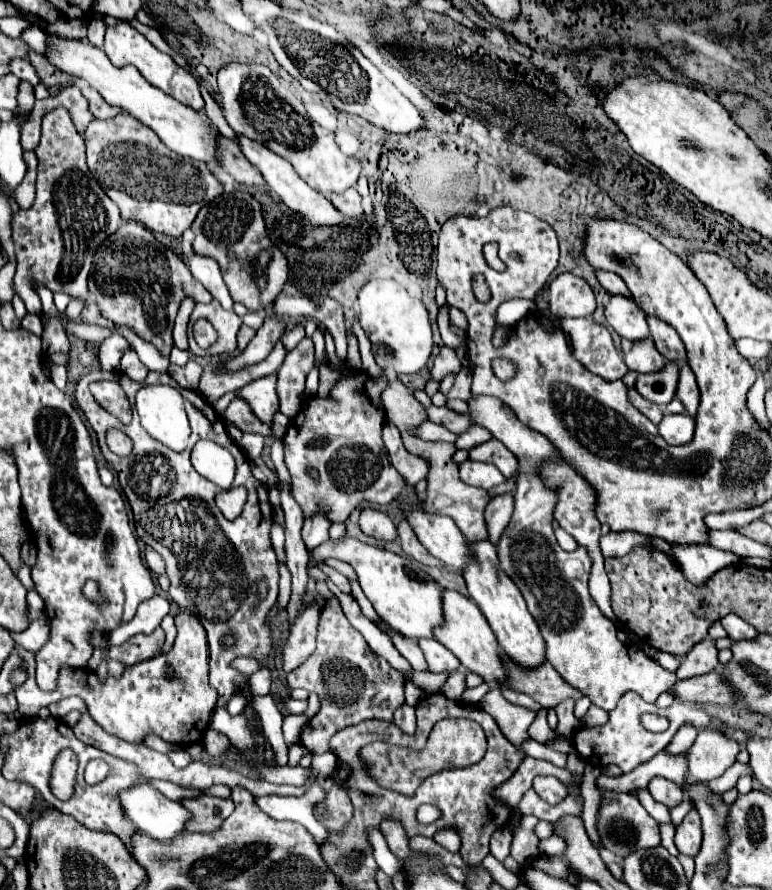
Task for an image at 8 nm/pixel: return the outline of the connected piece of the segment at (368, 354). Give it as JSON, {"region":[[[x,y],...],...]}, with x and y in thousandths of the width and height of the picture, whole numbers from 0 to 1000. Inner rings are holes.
{"region":[[[459,361],[457,364],[457,375],[462,379],[466,400],[468,400],[468,416],[472,416],[473,420],[477,420],[481,424],[490,424],[496,419],[495,413],[487,409],[484,399],[482,398],[482,388],[478,383],[475,375],[469,371],[465,362]]]}

